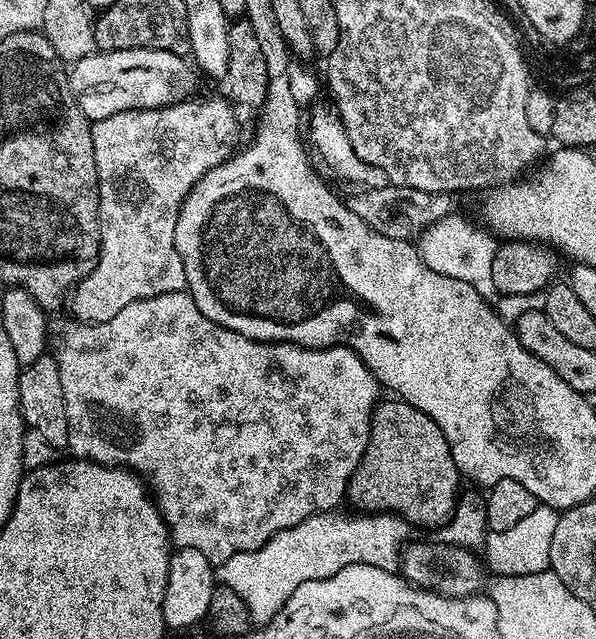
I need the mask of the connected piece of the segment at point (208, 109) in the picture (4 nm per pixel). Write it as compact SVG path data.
M223 96L220 97L196 97L191 99L185 99L183 101L176 101L172 105L167 105L161 109L135 109L134 111L122 111L118 115L110 115L110 119L102 119L101 121L91 122L92 127L92 142L94 143L94 163L98 167L98 191L100 192L100 258L98 263L94 267L94 271L90 271L90 275L86 275L86 279L82 279L76 284L75 289L70 294L70 305L72 301L72 313L71 316L77 321L85 323L95 323L97 321L109 321L114 319L114 315L118 315L118 311L122 311L122 307L130 307L130 303L135 301L141 301L142 299L150 299L154 295L166 295L167 293L179 293L186 286L186 267L182 267L182 255L178 255L178 247L175 243L175 231L178 227L178 215L180 214L180 208L182 203L188 198L188 193L195 187L205 175L210 172L214 167L218 167L222 162L227 161L234 152L234 146L232 143L236 139L236 113L237 110L233 108L231 104Z

